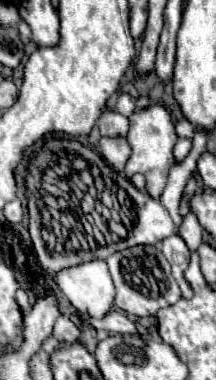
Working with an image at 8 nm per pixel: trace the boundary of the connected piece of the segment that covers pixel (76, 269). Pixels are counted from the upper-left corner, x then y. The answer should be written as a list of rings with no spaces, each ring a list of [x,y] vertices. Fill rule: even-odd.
[[[104,260],[64,268],[56,274],[56,284],[76,310],[92,318],[104,318],[114,306],[114,284]]]

